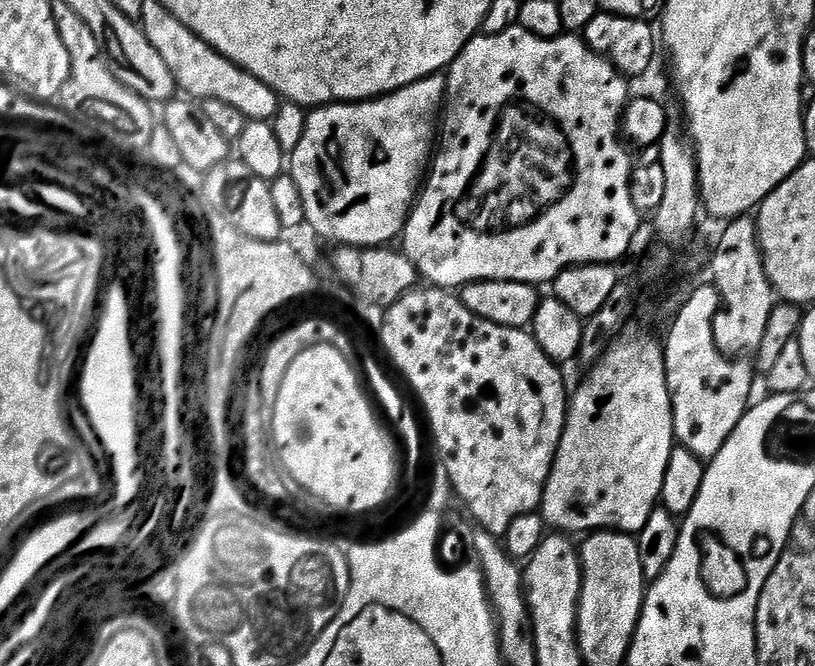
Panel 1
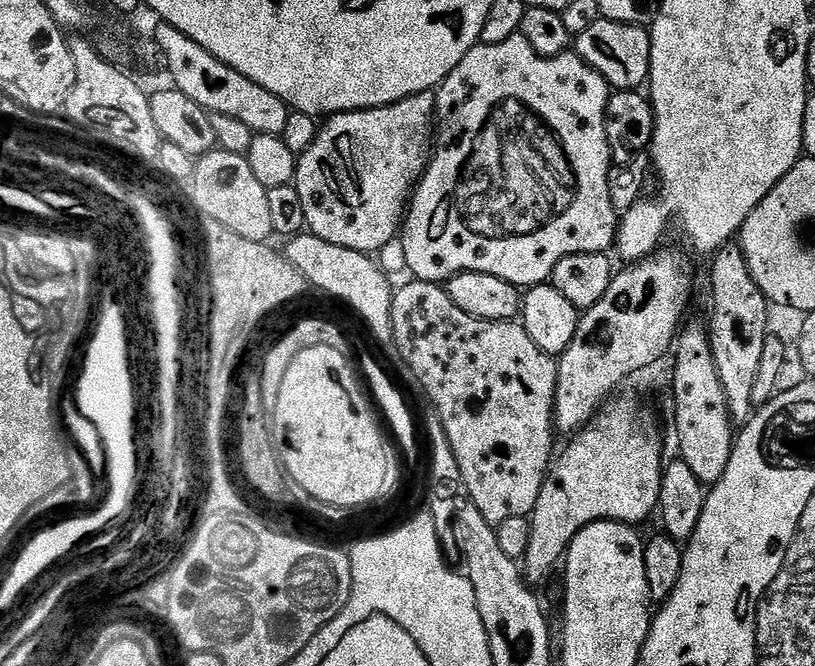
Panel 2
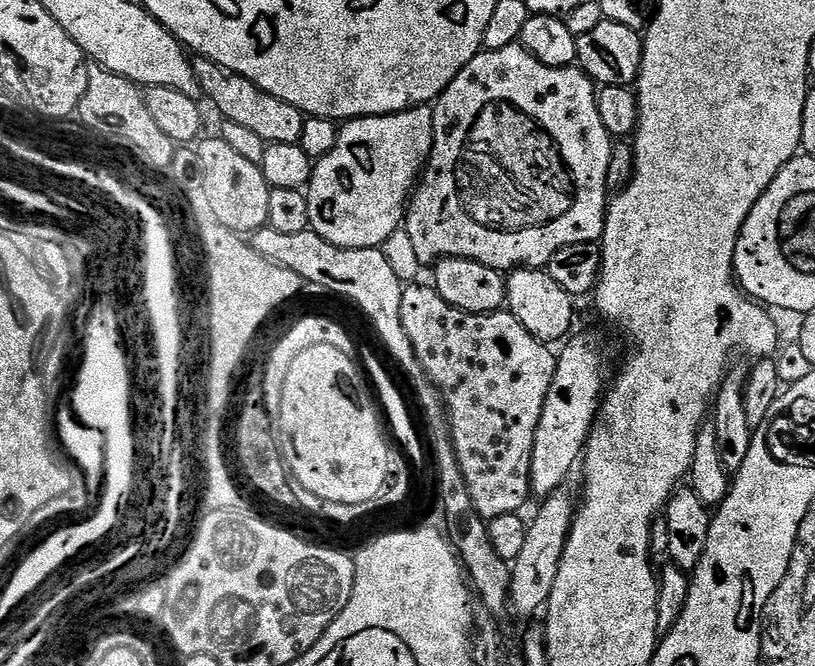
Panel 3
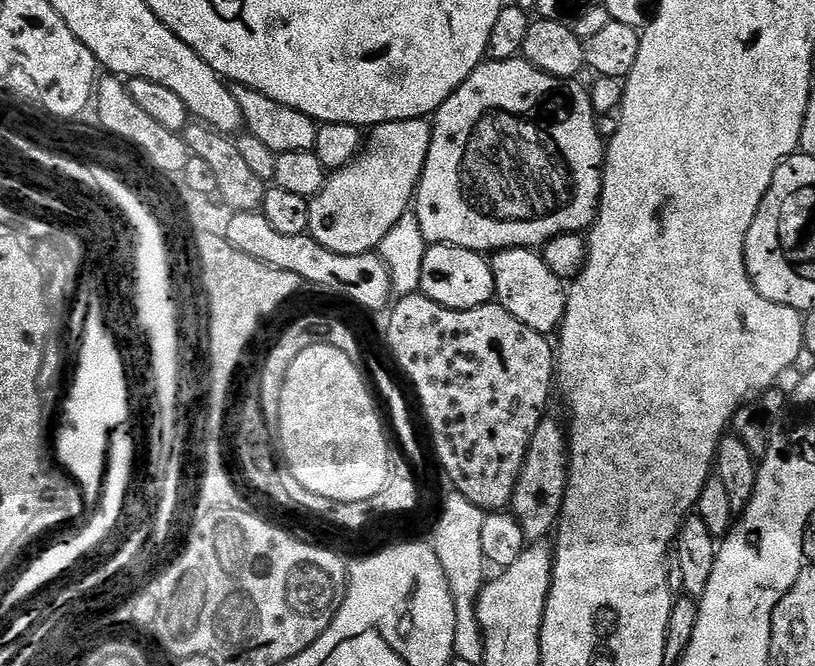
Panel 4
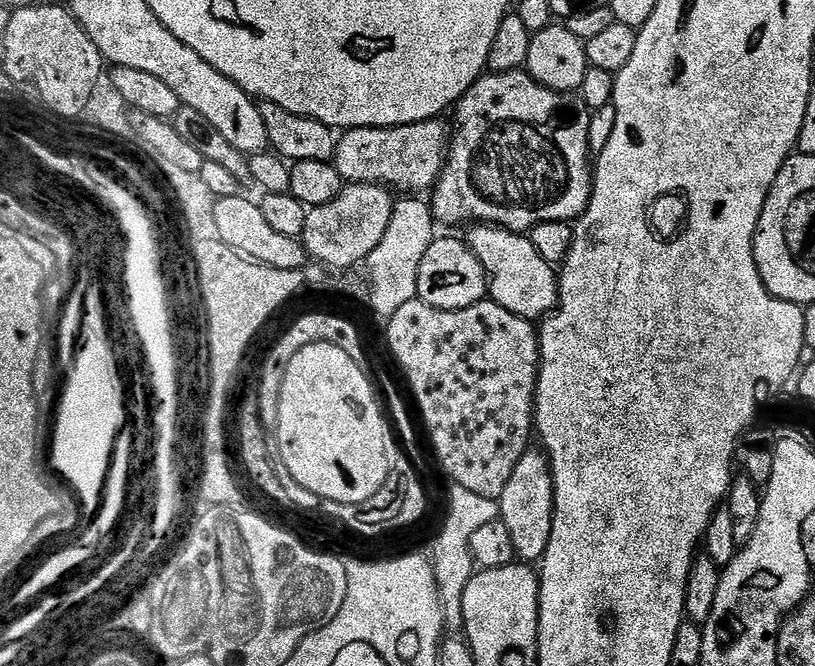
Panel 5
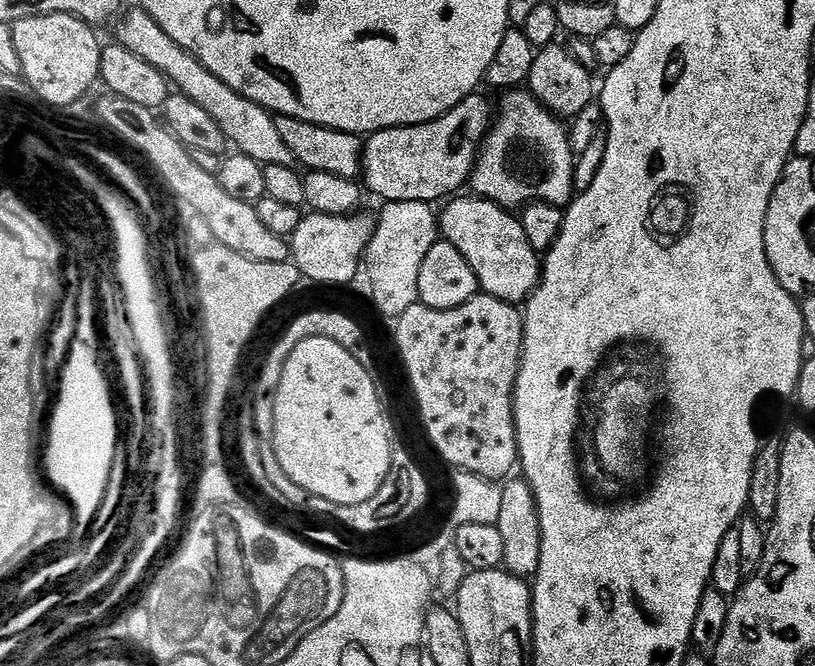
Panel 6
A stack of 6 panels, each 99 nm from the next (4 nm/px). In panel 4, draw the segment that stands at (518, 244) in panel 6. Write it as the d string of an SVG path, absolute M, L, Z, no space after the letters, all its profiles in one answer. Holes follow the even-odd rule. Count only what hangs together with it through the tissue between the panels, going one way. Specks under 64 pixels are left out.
M504 248L491 257L490 263L498 303L510 310L510 314L514 314L518 322L530 326L530 330L545 334L555 333L564 320L568 294L565 281L550 271L543 255L530 248Z

